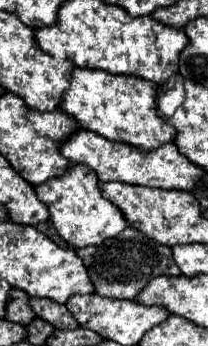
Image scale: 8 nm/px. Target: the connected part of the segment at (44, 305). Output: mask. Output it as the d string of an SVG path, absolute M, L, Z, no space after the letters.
M34 297L30 299L30 307L38 319L50 323L56 329L76 329L78 327L76 319L70 315L66 305L58 305L56 301Z

